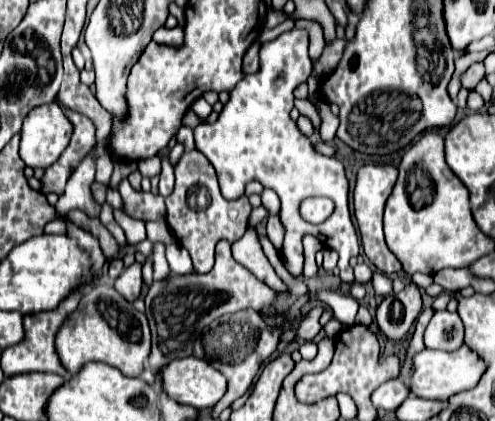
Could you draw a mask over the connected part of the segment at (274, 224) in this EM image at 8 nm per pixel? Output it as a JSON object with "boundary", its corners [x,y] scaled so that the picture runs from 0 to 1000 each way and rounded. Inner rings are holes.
{"boundary":[[[545,511],[541,563],[545,563],[545,572],[554,577],[558,591],[570,587],[570,525],[566,525],[566,511]]]}

